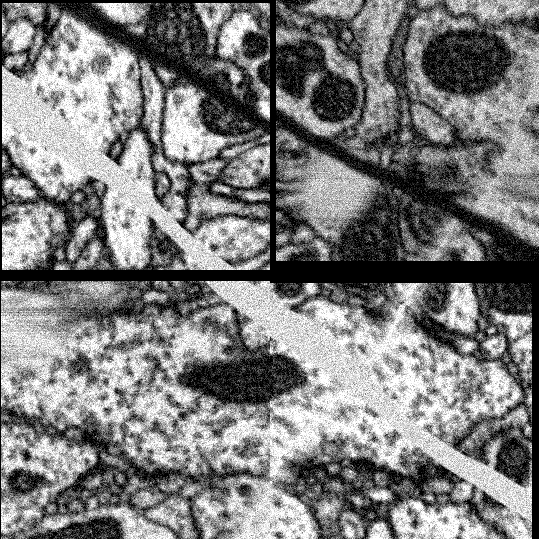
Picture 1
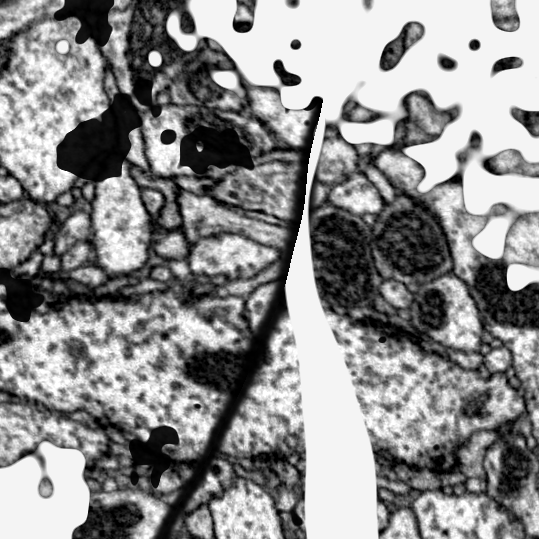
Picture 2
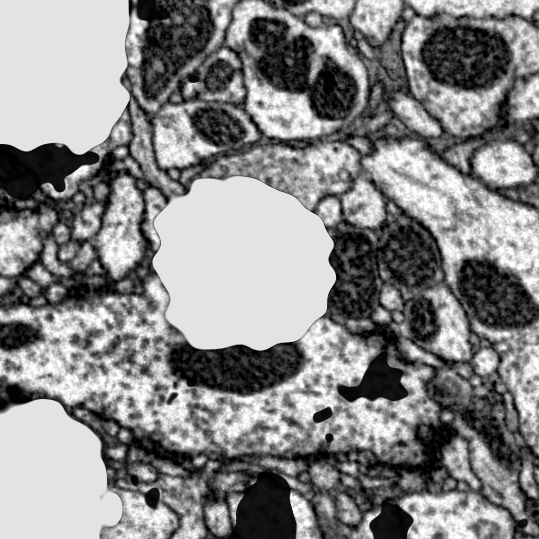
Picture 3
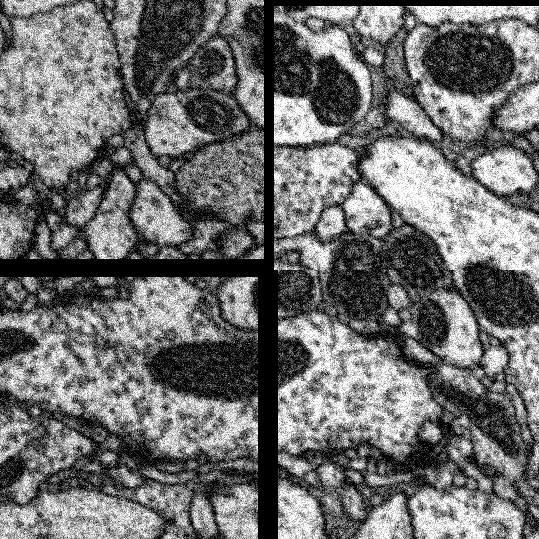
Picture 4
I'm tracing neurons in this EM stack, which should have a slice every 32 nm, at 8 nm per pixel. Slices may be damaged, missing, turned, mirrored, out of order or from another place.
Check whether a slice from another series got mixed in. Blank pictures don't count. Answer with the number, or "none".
none

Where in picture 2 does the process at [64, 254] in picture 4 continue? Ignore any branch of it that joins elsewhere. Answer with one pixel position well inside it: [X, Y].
[80, 254]

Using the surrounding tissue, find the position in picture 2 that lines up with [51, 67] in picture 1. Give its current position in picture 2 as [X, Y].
[11, 101]

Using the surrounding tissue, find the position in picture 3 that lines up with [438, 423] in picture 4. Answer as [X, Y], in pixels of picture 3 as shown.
[430, 424]

